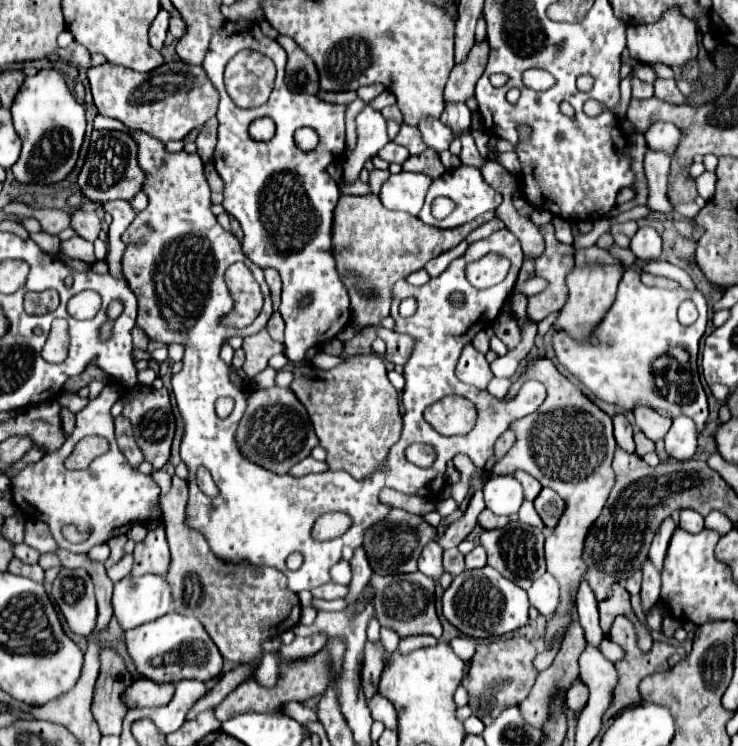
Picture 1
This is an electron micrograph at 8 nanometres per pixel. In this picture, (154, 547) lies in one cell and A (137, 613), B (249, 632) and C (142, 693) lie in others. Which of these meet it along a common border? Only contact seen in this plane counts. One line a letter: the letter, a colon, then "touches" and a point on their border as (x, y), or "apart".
A: touches (147, 574)
B: touches (168, 549)
C: apart

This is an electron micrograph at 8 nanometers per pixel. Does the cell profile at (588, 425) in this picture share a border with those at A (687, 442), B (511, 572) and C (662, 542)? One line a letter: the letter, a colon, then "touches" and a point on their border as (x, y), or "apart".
A: apart
B: touches (544, 552)
C: apart

